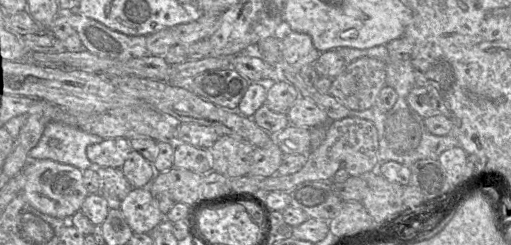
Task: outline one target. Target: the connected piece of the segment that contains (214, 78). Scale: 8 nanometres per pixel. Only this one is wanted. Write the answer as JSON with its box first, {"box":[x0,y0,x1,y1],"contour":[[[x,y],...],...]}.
{"box":[194,67,250,110],"contour":[[[233,67],[208,70],[194,77],[195,94],[213,104],[237,110],[250,81]]]}

